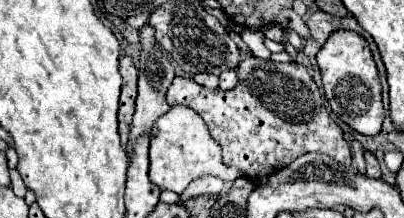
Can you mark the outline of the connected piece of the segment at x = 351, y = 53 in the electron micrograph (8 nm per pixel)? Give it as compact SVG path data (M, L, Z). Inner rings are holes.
M340 29L326 39L326 43L316 55L316 63L322 75L324 95L338 119L362 135L378 135L384 121L382 87L366 39L354 31Z

